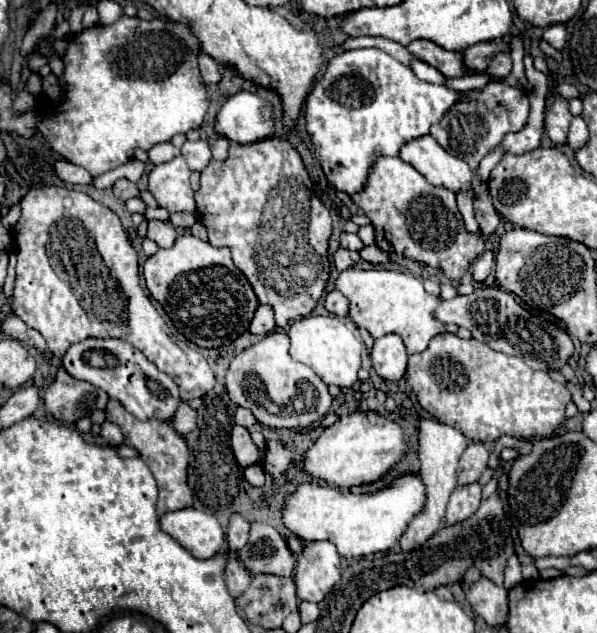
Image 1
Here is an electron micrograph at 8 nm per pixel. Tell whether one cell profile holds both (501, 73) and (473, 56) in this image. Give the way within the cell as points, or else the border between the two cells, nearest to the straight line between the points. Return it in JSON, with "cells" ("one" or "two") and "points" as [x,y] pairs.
{"cells":"two","points":[[485,73],[486,69],[488,68],[488,65],[490,65],[492,59],[494,58],[494,55],[497,52],[510,52]]}

